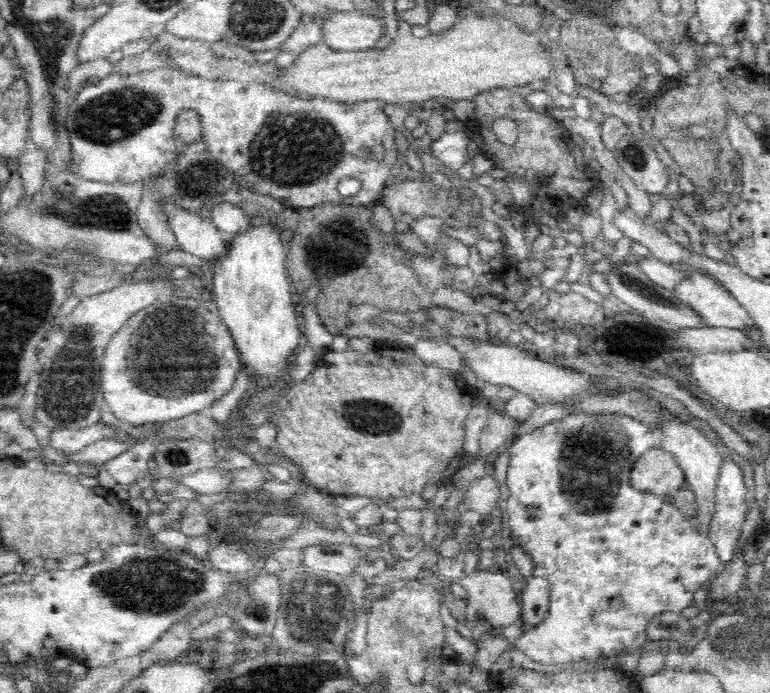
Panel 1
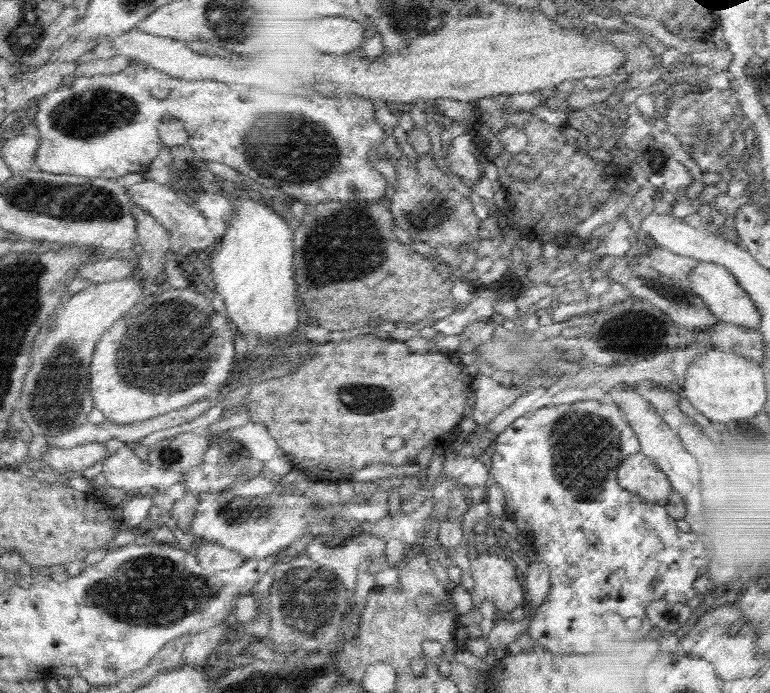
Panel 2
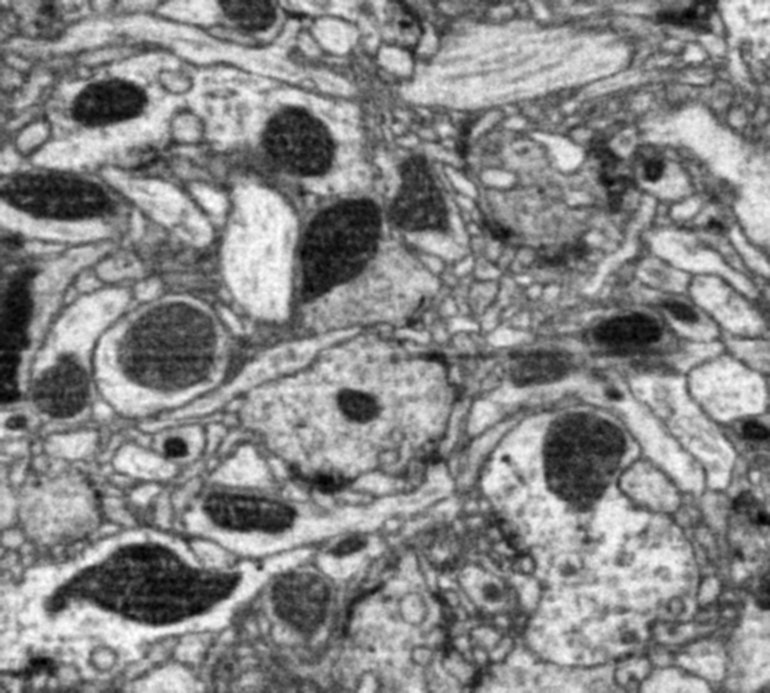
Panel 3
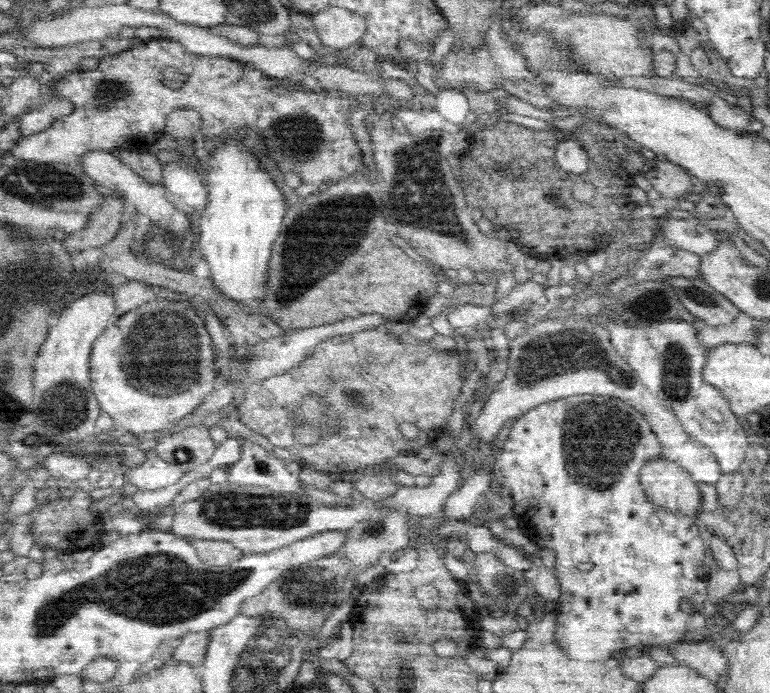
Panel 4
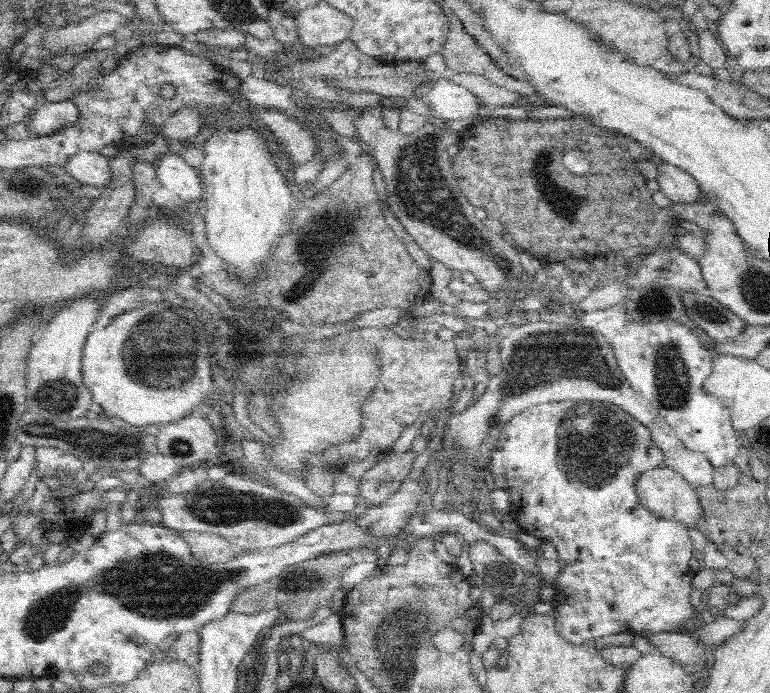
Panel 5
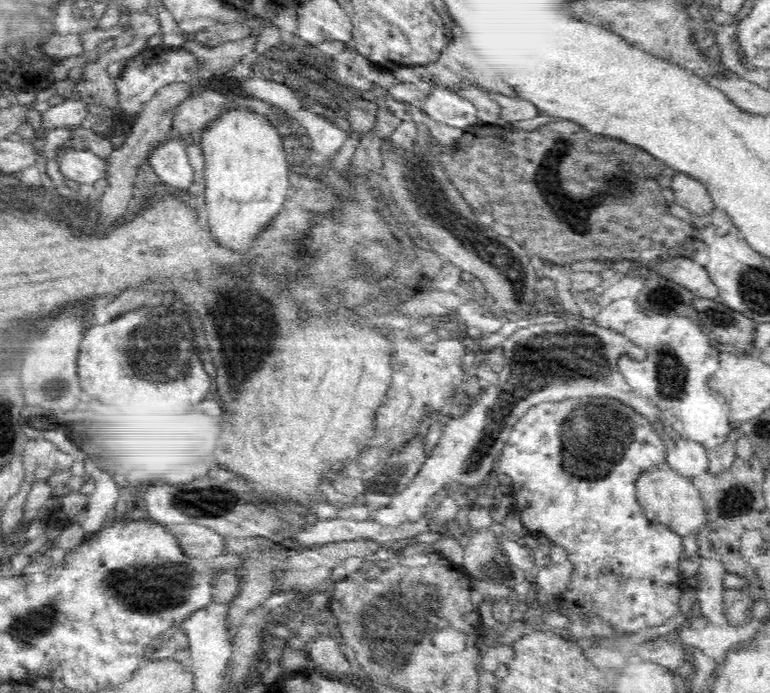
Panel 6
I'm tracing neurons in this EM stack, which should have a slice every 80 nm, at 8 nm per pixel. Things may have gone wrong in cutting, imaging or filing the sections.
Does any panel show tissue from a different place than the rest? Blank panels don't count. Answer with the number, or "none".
none

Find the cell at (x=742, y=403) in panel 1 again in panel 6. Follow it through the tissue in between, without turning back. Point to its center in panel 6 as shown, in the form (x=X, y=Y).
(x=750, y=387)

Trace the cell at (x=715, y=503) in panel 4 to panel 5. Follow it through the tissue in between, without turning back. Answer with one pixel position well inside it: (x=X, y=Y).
(x=734, y=515)

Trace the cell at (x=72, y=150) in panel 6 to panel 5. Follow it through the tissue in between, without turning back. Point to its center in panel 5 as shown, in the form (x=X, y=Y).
(x=89, y=168)

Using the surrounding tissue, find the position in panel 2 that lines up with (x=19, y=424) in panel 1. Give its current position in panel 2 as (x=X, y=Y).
(x=9, y=427)

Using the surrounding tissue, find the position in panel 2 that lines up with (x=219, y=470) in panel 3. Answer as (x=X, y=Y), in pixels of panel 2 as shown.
(x=217, y=471)

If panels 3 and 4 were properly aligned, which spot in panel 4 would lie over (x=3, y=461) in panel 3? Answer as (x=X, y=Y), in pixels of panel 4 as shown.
(x=11, y=479)

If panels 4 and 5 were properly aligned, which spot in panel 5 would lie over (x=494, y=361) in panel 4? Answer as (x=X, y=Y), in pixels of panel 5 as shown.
(x=490, y=361)

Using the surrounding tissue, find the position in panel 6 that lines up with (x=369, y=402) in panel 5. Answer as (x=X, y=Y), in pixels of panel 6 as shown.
(x=372, y=408)

